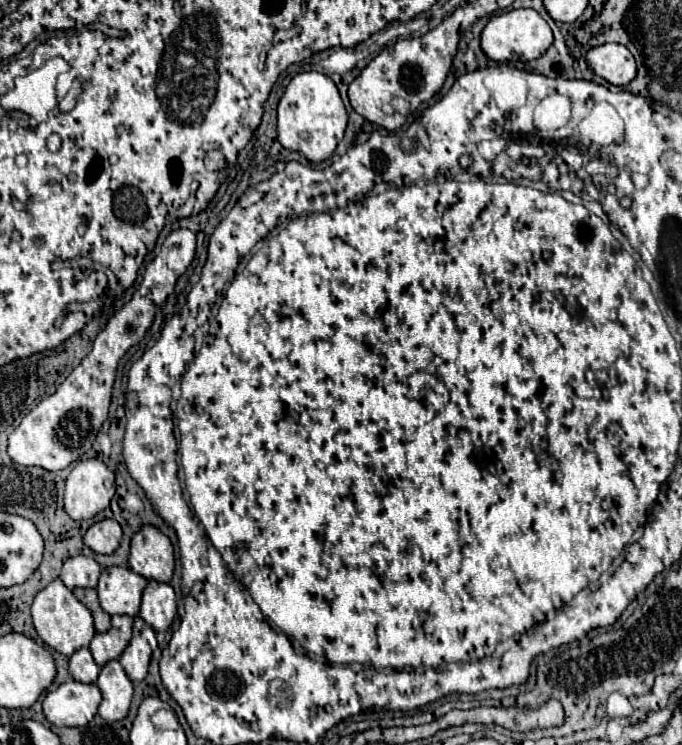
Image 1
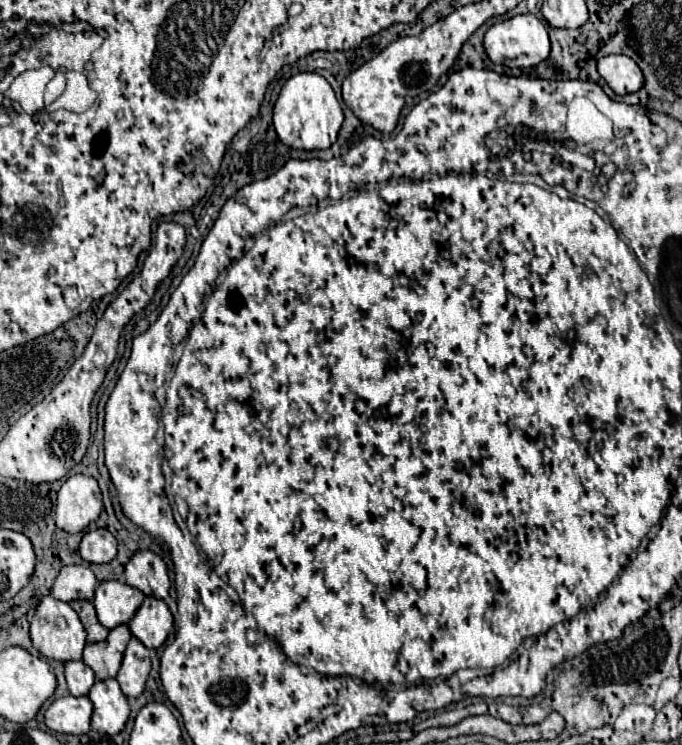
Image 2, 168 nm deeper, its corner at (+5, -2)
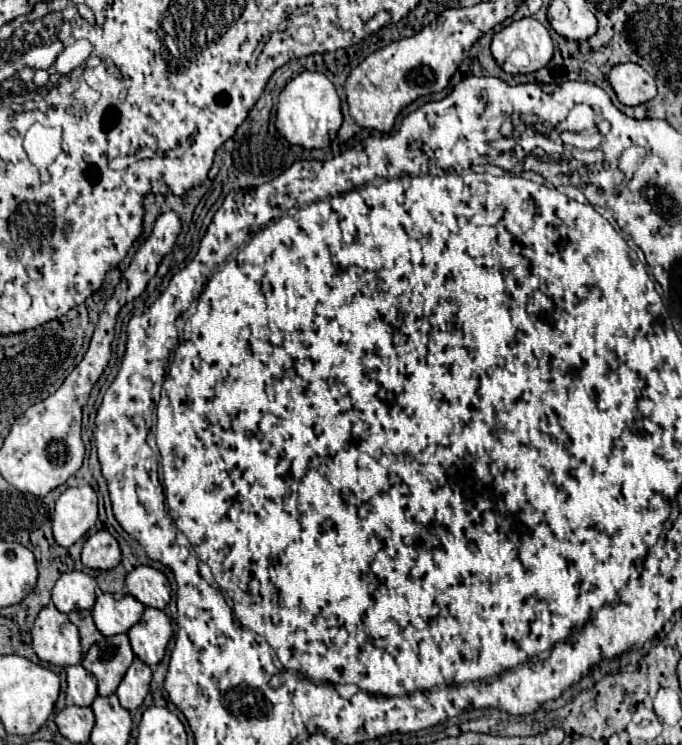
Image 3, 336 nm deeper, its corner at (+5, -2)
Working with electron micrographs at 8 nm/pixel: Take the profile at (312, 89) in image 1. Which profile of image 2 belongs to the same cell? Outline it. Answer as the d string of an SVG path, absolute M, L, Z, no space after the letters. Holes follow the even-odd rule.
M297 73L289 81L285 81L273 109L273 125L281 143L303 151L329 149L337 141L341 123L341 105L325 77L321 77L319 73Z

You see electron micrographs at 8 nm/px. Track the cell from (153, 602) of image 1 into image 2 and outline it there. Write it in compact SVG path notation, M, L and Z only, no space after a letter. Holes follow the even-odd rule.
M145 597L133 619L129 621L133 637L143 641L149 649L157 649L165 643L173 629L173 615L163 599Z

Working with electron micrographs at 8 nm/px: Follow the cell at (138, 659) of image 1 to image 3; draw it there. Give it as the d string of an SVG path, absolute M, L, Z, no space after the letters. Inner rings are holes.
M135 657L133 665L125 673L125 677L123 677L123 681L121 681L121 685L117 687L117 693L115 693L121 707L127 709L127 711L137 709L149 693L149 683L151 683L149 665L145 665L143 661L139 661Z

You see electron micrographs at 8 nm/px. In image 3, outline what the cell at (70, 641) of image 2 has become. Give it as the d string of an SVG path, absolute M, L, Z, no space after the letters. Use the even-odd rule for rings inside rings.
M53 603L41 609L35 619L33 651L45 663L69 667L81 661L81 643L77 627L67 619L65 613L57 611Z

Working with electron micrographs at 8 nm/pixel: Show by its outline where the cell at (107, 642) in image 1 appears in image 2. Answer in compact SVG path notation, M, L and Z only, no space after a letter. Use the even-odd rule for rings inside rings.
M117 625L109 631L105 641L85 645L83 661L95 671L95 679L115 677L123 659L123 651L131 639L131 631L127 625Z

